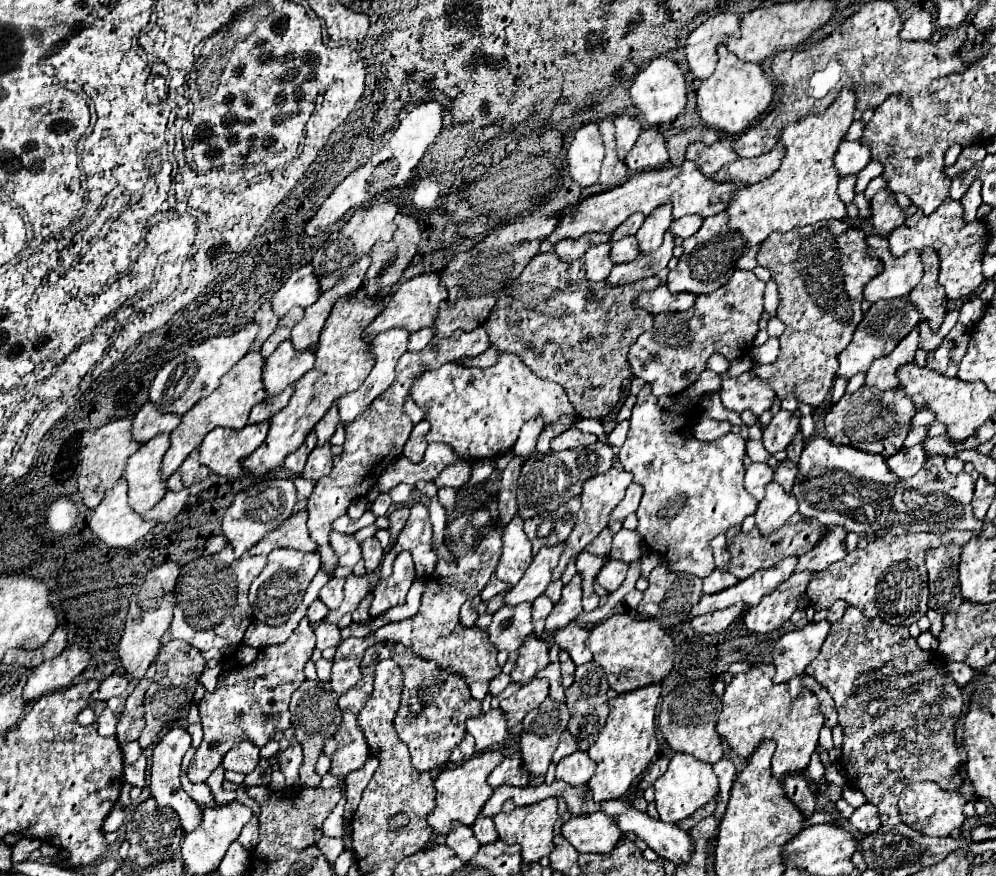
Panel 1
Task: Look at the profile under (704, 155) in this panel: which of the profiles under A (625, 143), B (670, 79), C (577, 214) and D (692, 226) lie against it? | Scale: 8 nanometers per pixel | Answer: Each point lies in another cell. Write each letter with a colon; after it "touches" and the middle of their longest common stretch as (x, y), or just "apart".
A: apart
B: apart
C: touches (697, 165)
D: apart

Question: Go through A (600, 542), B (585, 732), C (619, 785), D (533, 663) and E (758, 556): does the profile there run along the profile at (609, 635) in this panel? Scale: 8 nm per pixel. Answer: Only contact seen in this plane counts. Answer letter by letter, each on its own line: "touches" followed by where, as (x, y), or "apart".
A: apart
B: touches (604, 670)
C: touches (639, 687)
D: apart
E: apart

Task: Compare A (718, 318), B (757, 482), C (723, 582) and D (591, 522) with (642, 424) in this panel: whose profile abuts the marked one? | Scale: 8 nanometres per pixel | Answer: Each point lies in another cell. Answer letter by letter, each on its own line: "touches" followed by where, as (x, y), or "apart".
A: touches (651, 390)
B: touches (746, 488)
C: touches (711, 573)
D: touches (627, 471)

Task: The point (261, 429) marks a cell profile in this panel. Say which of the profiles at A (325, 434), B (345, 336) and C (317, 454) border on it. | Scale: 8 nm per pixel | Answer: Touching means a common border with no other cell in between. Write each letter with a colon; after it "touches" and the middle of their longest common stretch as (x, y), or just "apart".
A: apart
B: touches (255, 450)
C: apart

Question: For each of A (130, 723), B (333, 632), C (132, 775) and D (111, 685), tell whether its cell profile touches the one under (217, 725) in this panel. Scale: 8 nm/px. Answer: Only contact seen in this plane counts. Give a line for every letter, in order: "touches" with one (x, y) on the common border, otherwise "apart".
A: apart
B: touches (315, 636)
C: apart
D: apart

